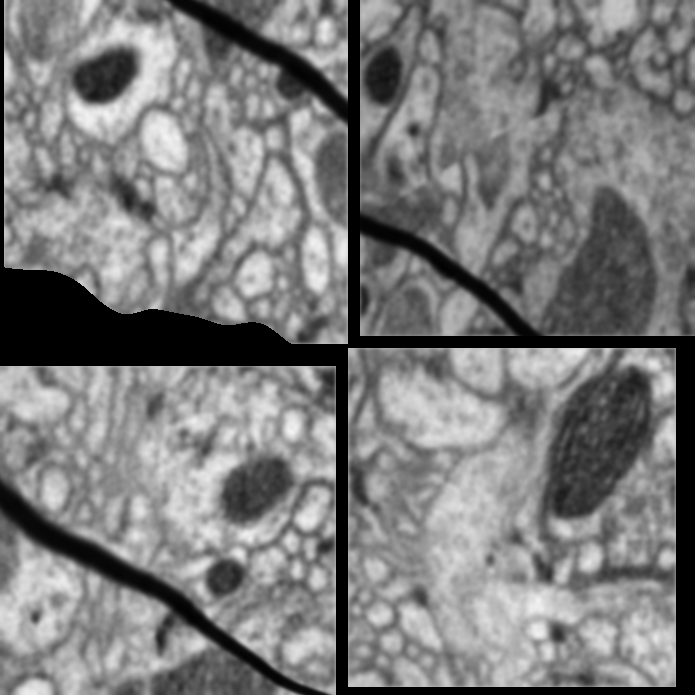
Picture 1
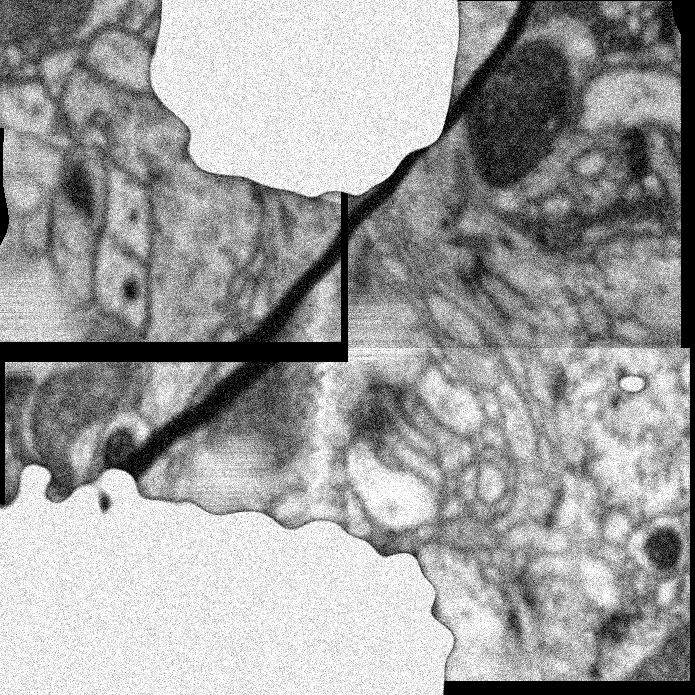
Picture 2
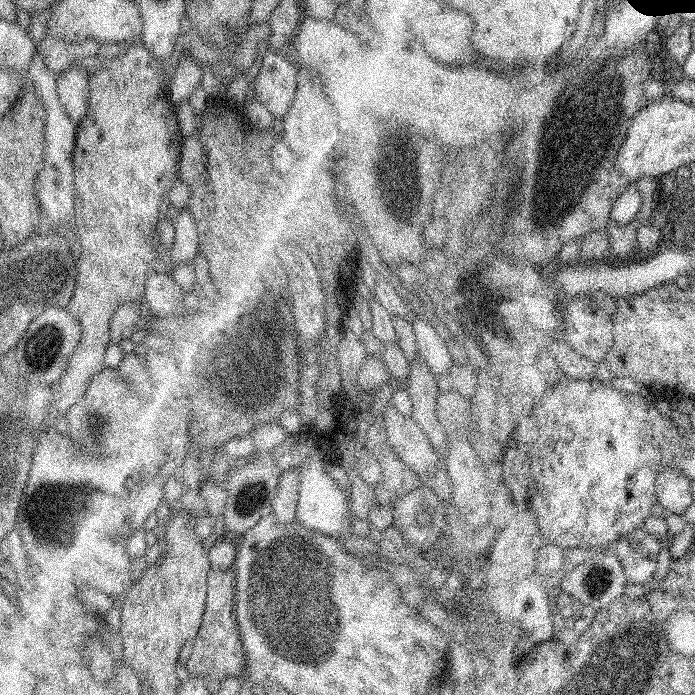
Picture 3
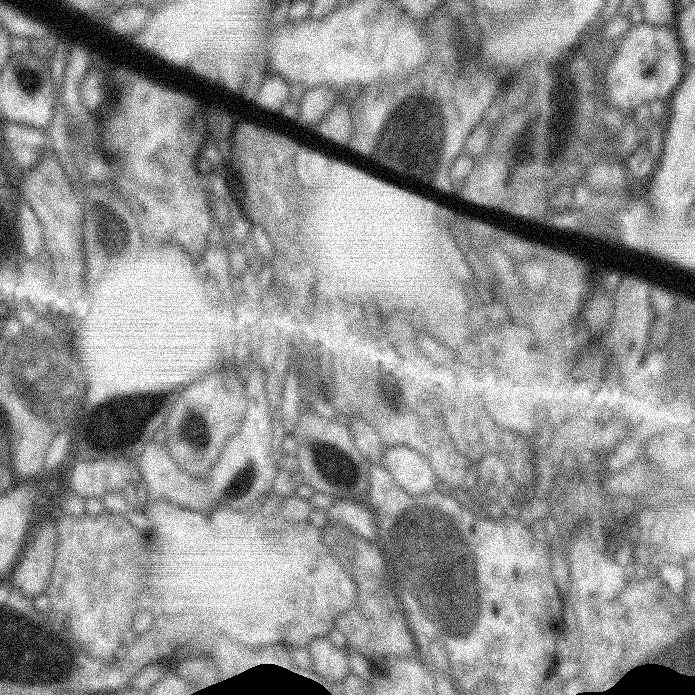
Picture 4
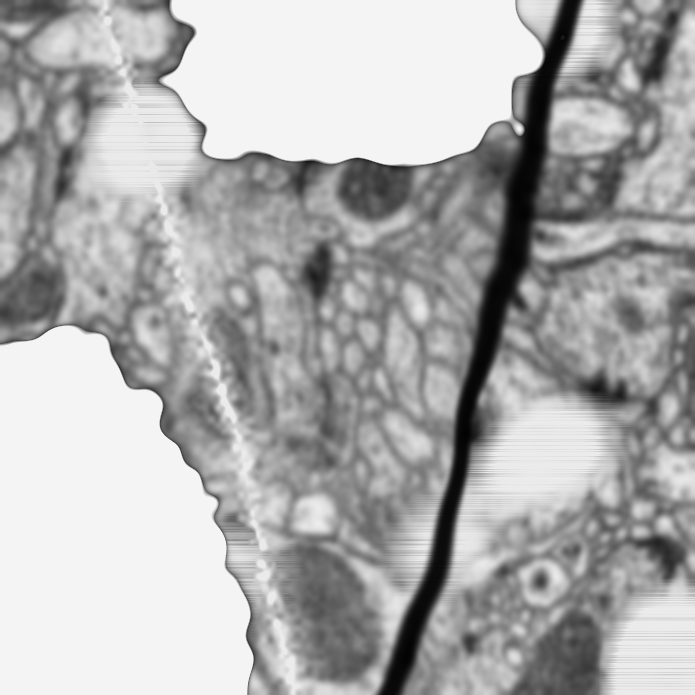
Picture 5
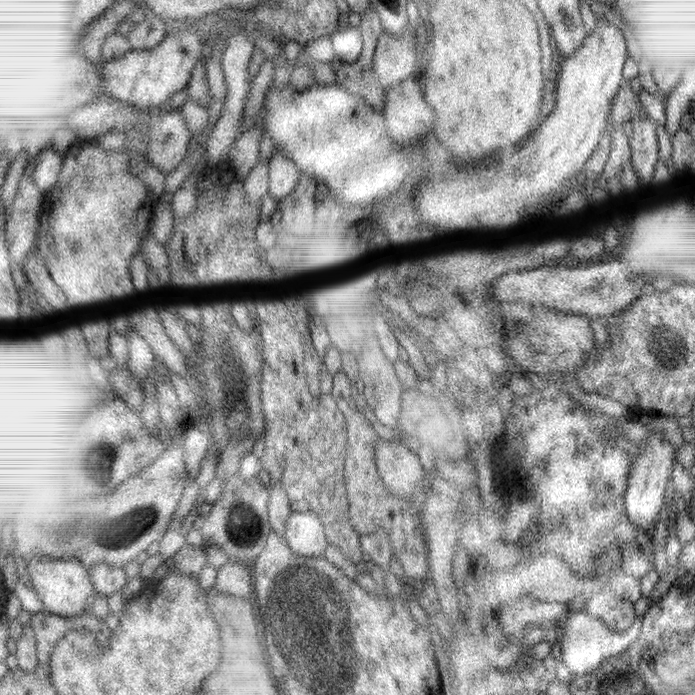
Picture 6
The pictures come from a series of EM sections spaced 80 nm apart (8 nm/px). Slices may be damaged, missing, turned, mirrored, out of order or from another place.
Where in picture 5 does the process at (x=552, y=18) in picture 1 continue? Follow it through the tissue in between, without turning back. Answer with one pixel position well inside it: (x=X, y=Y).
(x=145, y=33)

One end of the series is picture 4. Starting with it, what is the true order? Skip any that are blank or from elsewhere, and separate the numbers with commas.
4, 6, 5, 3, 2, 1

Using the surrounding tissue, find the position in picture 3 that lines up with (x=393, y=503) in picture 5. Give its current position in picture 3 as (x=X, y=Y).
(x=395, y=514)

